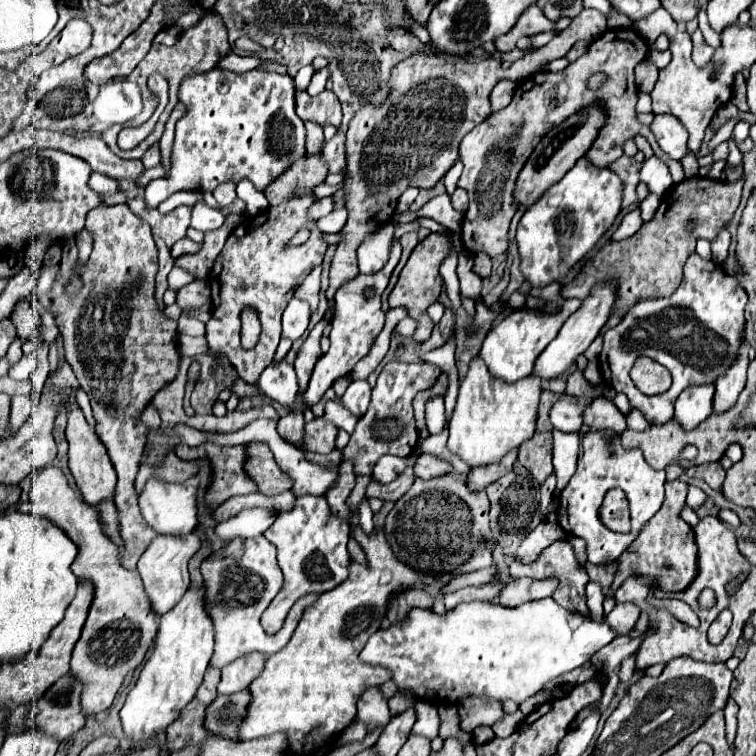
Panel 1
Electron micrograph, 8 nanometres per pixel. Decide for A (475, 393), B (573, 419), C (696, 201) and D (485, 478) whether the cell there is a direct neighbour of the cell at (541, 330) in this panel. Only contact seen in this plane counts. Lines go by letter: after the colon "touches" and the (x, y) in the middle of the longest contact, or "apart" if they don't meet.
A: touches (499, 377)
B: apart
C: touches (573, 298)
D: apart

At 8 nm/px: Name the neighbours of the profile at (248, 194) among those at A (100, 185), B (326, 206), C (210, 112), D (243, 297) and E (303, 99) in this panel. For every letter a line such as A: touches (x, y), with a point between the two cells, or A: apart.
A: apart
B: apart
C: touches (250, 181)
D: touches (257, 213)
E: apart

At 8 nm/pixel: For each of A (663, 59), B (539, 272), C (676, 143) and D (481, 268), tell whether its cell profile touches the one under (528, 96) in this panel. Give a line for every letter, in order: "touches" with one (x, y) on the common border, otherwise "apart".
A: touches (649, 50)
B: touches (594, 164)
C: touches (660, 146)
D: touches (484, 253)

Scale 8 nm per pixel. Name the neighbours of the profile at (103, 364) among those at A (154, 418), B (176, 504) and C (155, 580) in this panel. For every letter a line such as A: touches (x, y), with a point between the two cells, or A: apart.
A: touches (143, 421)
B: touches (143, 517)
C: touches (144, 551)

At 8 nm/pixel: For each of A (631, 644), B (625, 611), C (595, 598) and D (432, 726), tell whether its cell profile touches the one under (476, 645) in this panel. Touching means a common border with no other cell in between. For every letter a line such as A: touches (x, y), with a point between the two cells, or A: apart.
A: touches (602, 647)
B: touches (611, 626)
C: touches (595, 619)
D: touches (429, 699)

